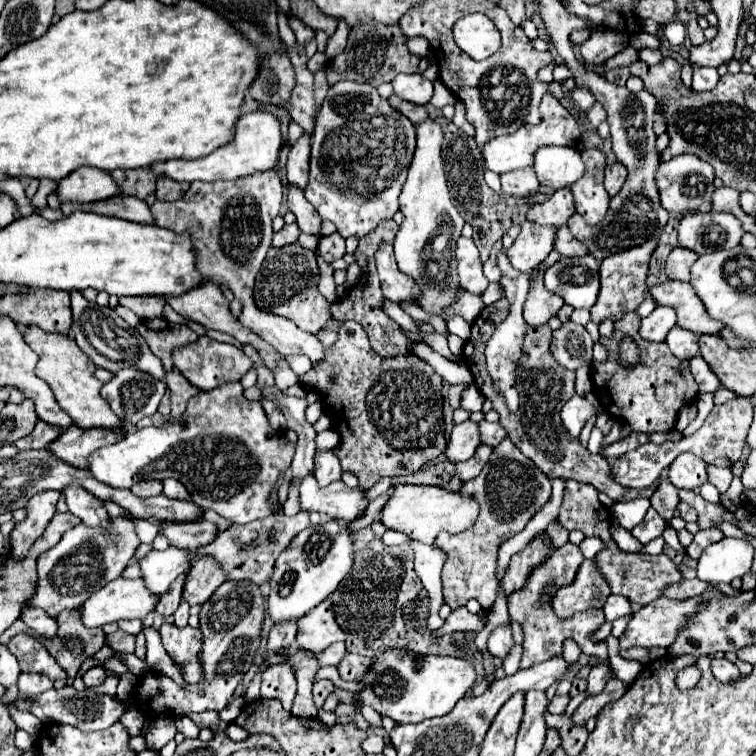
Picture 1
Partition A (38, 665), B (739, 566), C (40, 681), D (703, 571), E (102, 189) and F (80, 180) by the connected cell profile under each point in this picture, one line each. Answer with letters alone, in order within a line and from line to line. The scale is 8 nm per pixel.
A
B D
C
E F

